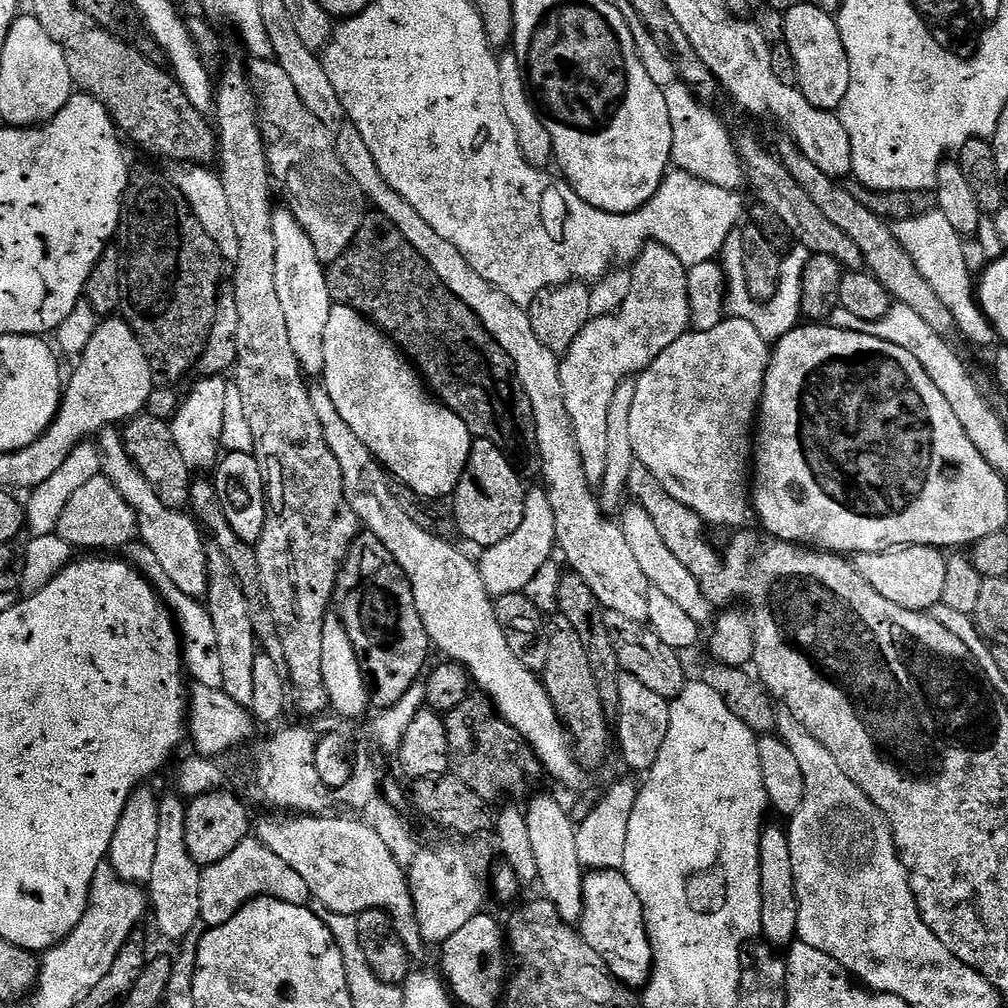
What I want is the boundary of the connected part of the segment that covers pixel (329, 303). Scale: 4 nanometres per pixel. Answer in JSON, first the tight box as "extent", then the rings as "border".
{"extent":[272,210,334,377],"border":[[[276,210],[272,213],[276,247],[274,282],[278,302],[281,303],[282,314],[285,315],[292,353],[296,355],[301,369],[309,377],[319,377],[324,370],[324,331],[334,303],[328,289],[328,273],[318,258],[314,242],[308,237],[308,231],[296,221],[291,211],[283,211]]]}

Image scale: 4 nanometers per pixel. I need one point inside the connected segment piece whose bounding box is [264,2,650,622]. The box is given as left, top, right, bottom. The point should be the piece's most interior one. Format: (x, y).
(598, 552)

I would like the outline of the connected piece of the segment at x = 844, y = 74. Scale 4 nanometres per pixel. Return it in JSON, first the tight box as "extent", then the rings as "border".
{"extent":[783,2,850,109],"border":[[[797,2],[783,16],[784,44],[796,67],[795,83],[800,93],[815,108],[839,109],[850,86],[850,62],[846,58],[846,46],[842,46],[842,34],[836,25],[835,15],[829,9],[819,8],[815,2]]]}

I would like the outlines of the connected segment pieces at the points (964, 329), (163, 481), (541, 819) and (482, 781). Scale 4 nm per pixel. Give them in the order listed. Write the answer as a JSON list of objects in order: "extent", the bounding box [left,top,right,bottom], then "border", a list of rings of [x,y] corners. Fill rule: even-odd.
[{"extent":[891,210,997,346],"border":[[[938,210],[920,215],[915,219],[893,221],[891,228],[894,236],[899,240],[909,254],[915,268],[922,278],[932,286],[944,306],[950,310],[957,331],[970,342],[978,346],[988,346],[997,341],[995,328],[989,323],[976,303],[974,295],[974,278],[967,270],[961,252],[961,237],[956,236],[957,229],[950,222],[948,216]]]},{"extent":[124,414,192,509],"border":[[[141,414],[125,423],[124,445],[146,482],[168,508],[183,509],[190,500],[192,472],[184,462],[172,437],[169,421],[151,414]]]},{"extent":[526,795,585,925],"border":[[[533,795],[527,801],[526,819],[530,846],[534,850],[538,884],[544,887],[543,895],[558,910],[558,914],[568,924],[579,925],[584,913],[584,877],[585,869],[581,867],[575,850],[577,825],[568,817],[568,812],[552,796]]]},{"extent":[444,694,542,802],"border":[[[469,694],[453,712],[447,713],[444,721],[451,775],[489,802],[499,796],[527,797],[536,779],[542,776],[542,765],[530,745],[500,719],[487,695],[479,695]]]}]

